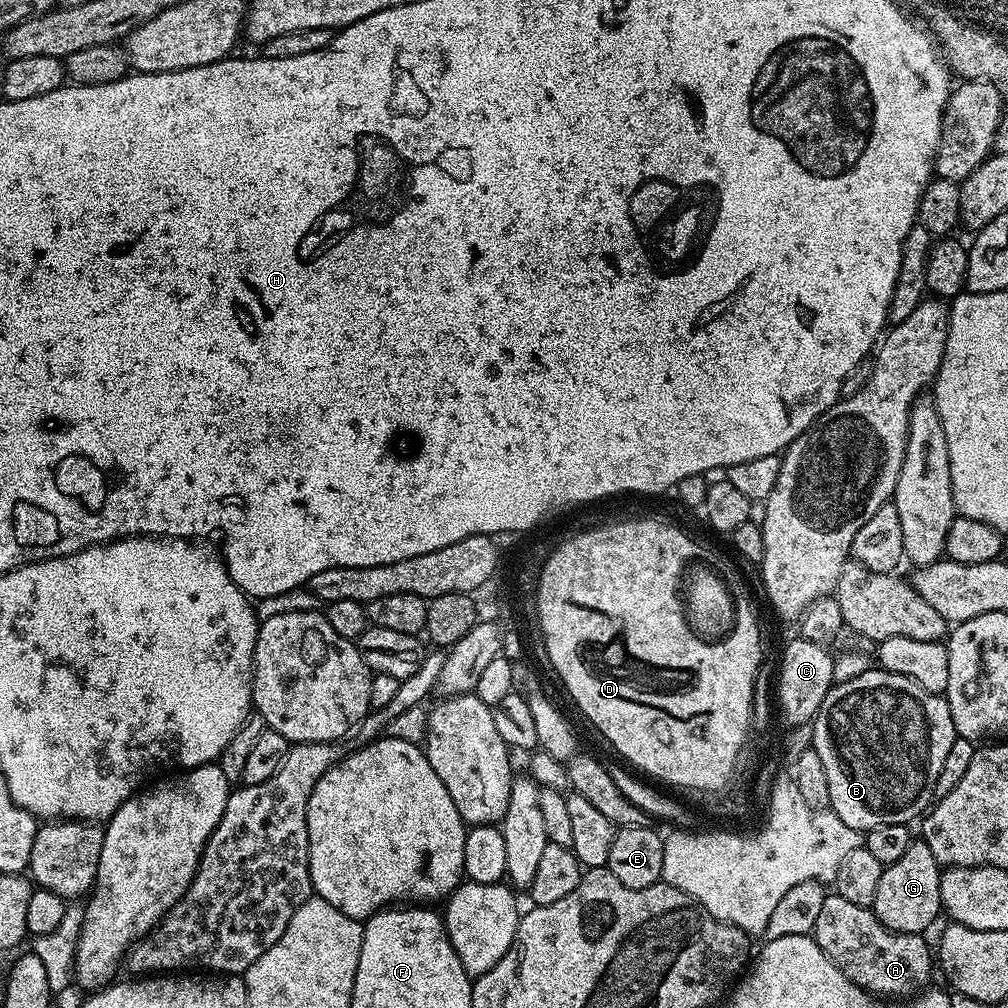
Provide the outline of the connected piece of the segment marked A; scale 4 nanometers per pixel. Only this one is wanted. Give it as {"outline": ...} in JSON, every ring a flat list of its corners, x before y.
{"outline":[[825,895,814,933,816,944,857,984,877,998,904,996,911,998,929,987,932,976,932,952,921,933,906,934,890,930,871,908,854,906,846,898]]}

